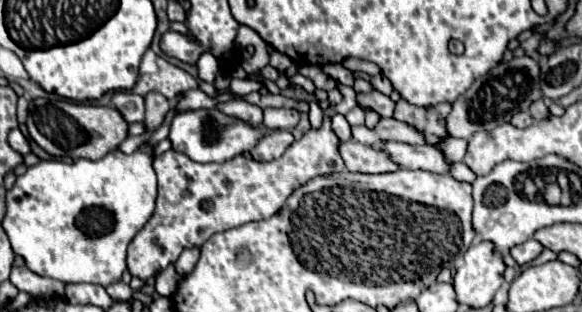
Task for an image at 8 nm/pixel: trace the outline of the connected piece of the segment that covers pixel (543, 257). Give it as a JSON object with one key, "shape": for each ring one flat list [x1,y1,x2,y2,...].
{"shape":[[545,248,542,253,531,263,528,263,526,265,520,266,520,274,524,272,528,267,530,266,536,266,536,265,542,265,546,262,552,261,552,260,557,260,558,259,558,254]]}

